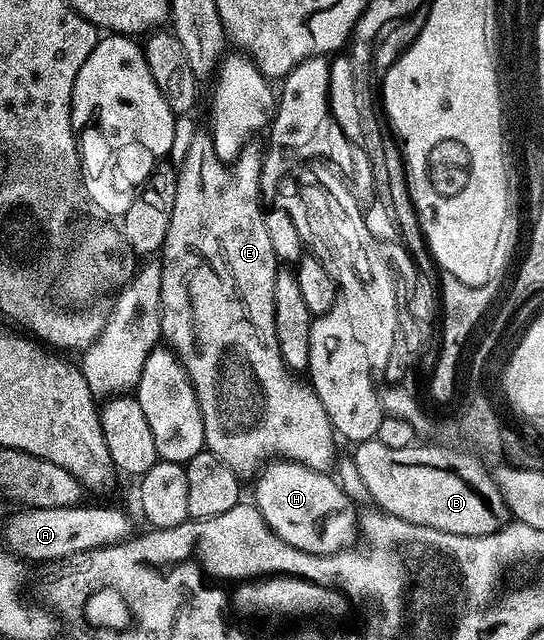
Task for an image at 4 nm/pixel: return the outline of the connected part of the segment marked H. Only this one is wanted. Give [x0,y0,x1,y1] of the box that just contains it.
[253,458,360,556]

